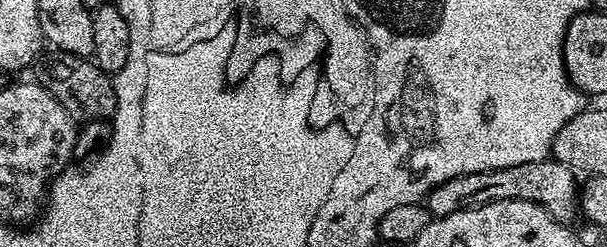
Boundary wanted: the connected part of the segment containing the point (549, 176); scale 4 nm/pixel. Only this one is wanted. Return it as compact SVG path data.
M548 157L536 163L509 165L505 169L493 169L481 173L465 173L437 185L425 200L428 216L440 219L449 213L462 211L464 207L480 207L497 201L529 201L539 203L552 213L576 210L577 183L576 172L566 163L559 163L554 157Z

